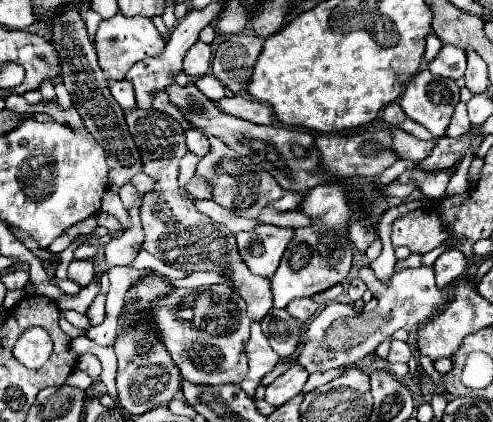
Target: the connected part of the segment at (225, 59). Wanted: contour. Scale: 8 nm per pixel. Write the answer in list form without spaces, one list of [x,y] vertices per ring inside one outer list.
[[[239,33],[225,39],[213,57],[213,75],[233,93],[245,91],[253,65],[263,49],[263,39],[257,35]]]

